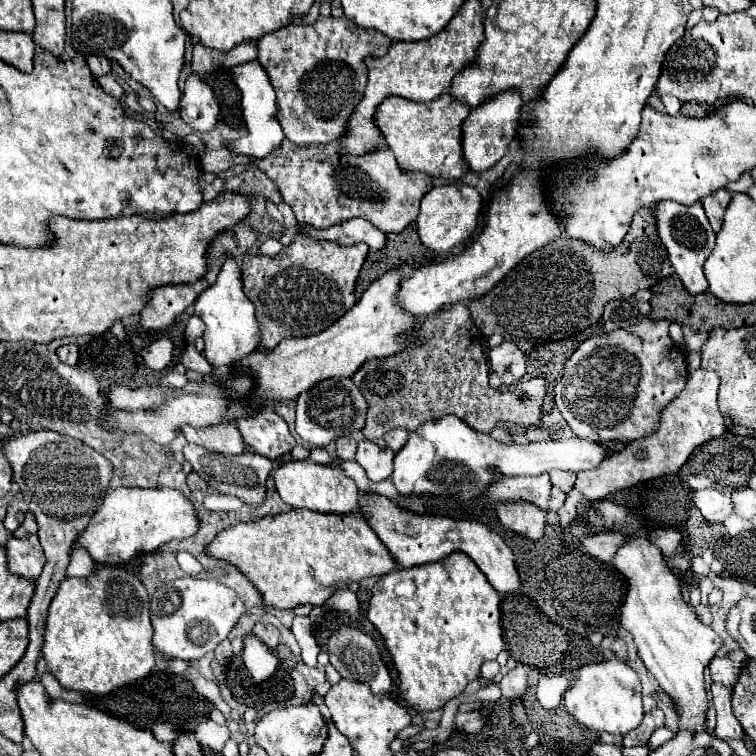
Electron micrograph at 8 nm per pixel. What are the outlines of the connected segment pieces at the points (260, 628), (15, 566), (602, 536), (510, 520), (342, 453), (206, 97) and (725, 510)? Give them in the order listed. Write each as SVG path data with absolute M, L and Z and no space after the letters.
M256 624L254 626L254 634L268 646L268 648L274 648L278 644L278 638L280 638L280 632L276 626L272 624Z
M26 536L26 538L10 538L6 542L8 550L8 566L10 572L26 576L26 578L38 578L44 570L46 556L40 548L38 536Z
M600 532L594 536L586 536L580 540L580 546L586 554L590 554L592 558L600 560L600 562L610 562L616 548L622 544L622 536L620 534L610 534L610 532Z
M503 502L497 505L496 514L506 528L530 540L538 540L540 536L544 536L546 510L540 510L534 504Z
M342 436L340 440L336 440L336 452L342 460L354 460L356 440L352 436Z
M190 76L186 80L186 88L180 100L180 116L182 120L192 126L194 132L198 134L206 134L212 132L216 126L220 114L220 106L210 90L210 86L198 78L198 76Z
M694 490L692 496L694 506L702 512L702 516L710 522L726 520L734 512L732 498L726 494L720 494L718 490Z

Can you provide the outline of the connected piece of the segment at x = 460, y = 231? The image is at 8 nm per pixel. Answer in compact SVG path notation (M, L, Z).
M444 184L434 186L428 194L424 194L420 204L420 216L418 216L418 236L422 244L436 254L448 256L454 252L454 248L464 246L466 240L472 238L472 234L478 228L478 216L482 212L482 196L476 188L466 184Z

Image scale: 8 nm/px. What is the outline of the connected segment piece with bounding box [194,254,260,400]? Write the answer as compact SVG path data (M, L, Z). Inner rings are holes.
M230 254L224 256L224 264L222 264L222 270L220 270L216 282L198 296L194 308L196 308L196 316L200 316L206 324L204 354L208 358L208 362L212 362L212 366L214 366L212 376L228 388L228 394L232 396L232 400L244 400L252 390L252 378L246 374L234 376L234 362L240 360L242 356L248 356L250 352L254 352L258 348L260 330L258 330L258 322L254 318L254 304L244 294L240 268Z

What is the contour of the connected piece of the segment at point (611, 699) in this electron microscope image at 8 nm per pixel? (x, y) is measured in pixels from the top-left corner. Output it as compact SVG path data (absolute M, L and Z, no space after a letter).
M606 660L600 664L582 666L576 682L564 694L564 706L578 724L594 732L628 734L630 730L638 728L644 714L640 678L620 660Z

